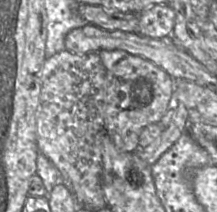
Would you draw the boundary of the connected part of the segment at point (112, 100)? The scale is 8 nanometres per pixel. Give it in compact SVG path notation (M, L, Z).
M127 55L107 70L107 107L104 110L104 130L116 148L134 153L139 148L143 128L159 123L169 109L176 81L160 67L136 55Z

